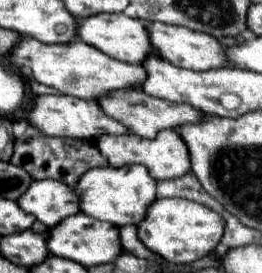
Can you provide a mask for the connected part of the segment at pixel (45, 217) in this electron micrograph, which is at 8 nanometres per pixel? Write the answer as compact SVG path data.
M54 179L34 181L28 191L18 199L18 205L34 215L48 229L56 227L62 219L80 211L80 199L72 187Z

